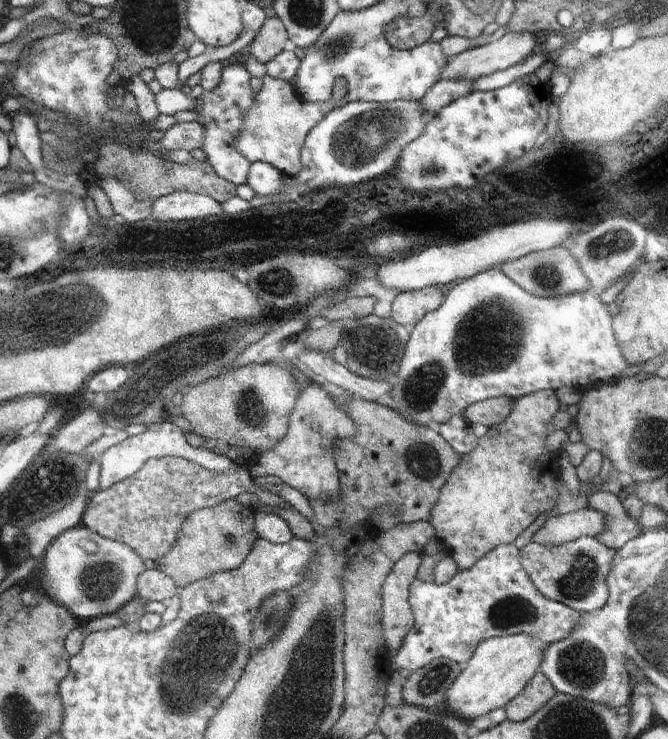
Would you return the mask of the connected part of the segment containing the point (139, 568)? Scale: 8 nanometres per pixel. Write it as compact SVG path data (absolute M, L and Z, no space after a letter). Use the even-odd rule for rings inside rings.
M84 526L60 534L44 552L39 565L46 596L59 606L66 607L81 621L96 616L114 615L137 590L137 580L146 569L143 561L127 545L104 540Z

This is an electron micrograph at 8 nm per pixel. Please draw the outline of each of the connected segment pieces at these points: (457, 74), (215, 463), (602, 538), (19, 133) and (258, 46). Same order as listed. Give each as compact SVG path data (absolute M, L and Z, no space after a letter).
M507 31L498 40L452 57L443 78L476 80L524 62L536 48L534 32Z
M170 420L159 421L158 423L149 425L142 434L129 435L126 440L123 440L120 444L111 446L101 454L98 459L101 468L99 489L104 491L111 488L115 483L134 476L137 469L149 458L180 457L190 462L196 462L196 464L207 468L210 472L226 474L232 468L230 466L230 459L228 460L228 458L224 458L224 456L211 451L210 445L209 443L202 443L200 448L196 448L196 446L192 446L184 438L184 434L180 432L180 427L170 424Z
M596 491L588 496L588 504L591 509L606 516L606 529L596 538L607 548L616 551L644 532L638 522L628 516L619 498L612 492Z
M18 112L10 117L12 130L16 136L18 150L24 154L24 158L36 168L42 166L42 138L36 128L36 122L32 120L34 116L30 112Z
M278 16L267 17L258 30L256 38L246 48L247 53L258 62L266 64L274 56L284 51L288 33Z

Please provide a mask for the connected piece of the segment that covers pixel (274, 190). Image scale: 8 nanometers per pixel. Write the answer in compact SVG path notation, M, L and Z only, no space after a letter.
M264 161L251 163L251 172L246 184L254 191L256 196L276 196L284 192L283 174L271 164Z

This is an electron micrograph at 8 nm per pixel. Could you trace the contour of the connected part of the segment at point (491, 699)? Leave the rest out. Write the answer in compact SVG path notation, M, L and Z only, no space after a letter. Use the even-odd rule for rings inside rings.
M525 633L484 640L475 655L466 662L456 681L448 690L443 708L469 722L484 714L503 709L519 697L542 667L544 647L534 643Z

